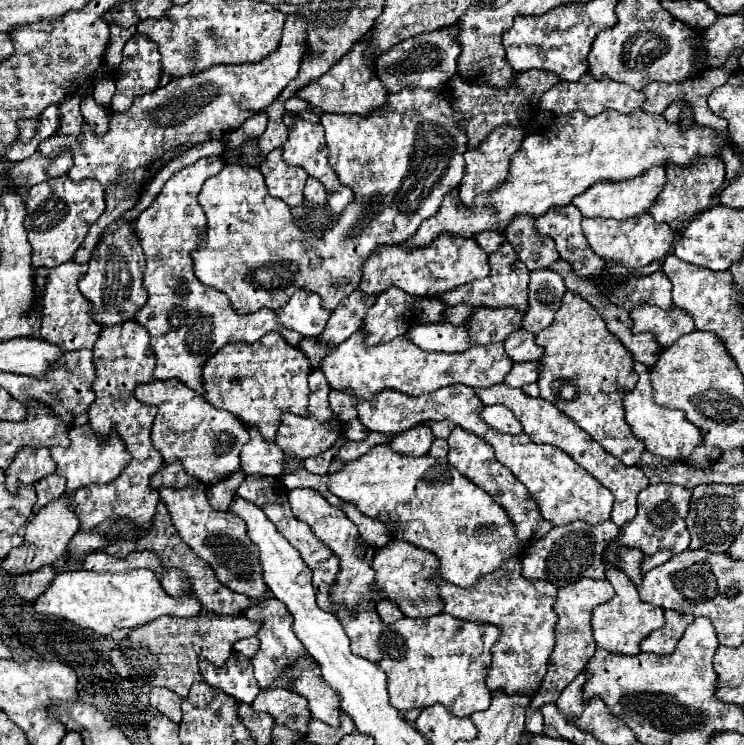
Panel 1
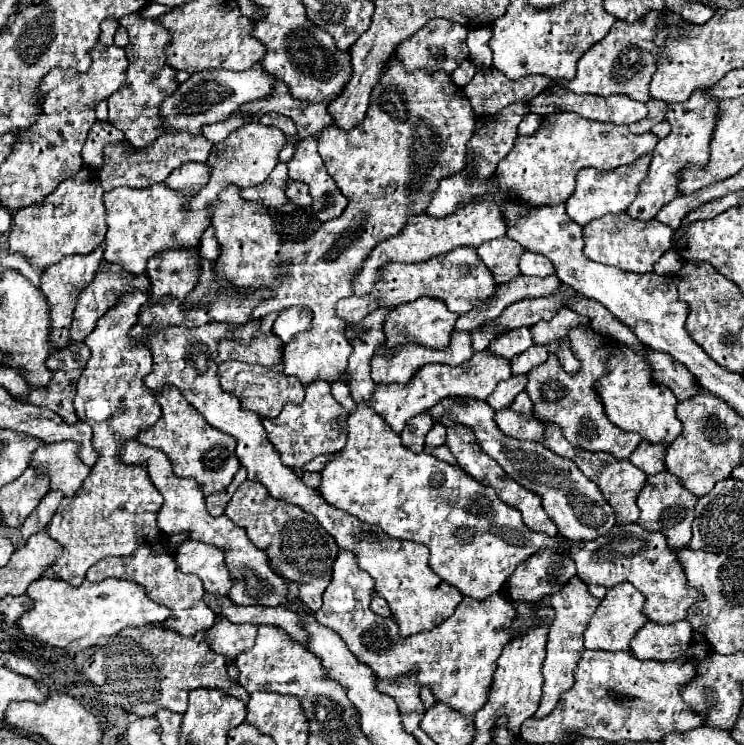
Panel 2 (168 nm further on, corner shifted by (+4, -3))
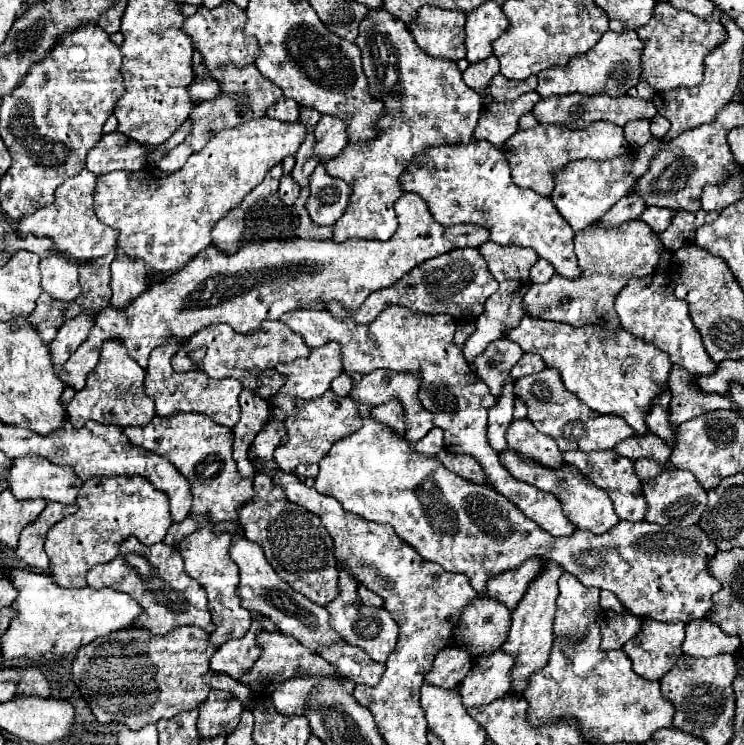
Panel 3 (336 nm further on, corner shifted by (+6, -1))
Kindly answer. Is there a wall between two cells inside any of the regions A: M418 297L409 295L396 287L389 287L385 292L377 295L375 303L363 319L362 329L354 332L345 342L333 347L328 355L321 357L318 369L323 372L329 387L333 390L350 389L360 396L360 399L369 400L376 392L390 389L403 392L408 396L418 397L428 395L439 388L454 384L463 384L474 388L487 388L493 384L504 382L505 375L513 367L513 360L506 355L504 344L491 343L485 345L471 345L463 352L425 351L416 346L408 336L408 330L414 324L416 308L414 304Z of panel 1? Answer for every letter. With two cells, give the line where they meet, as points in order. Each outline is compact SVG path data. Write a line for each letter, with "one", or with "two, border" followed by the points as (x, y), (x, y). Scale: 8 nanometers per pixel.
A: two, border (362, 329), (365, 334), (365, 342), (369, 345), (389, 341), (397, 335), (407, 333)

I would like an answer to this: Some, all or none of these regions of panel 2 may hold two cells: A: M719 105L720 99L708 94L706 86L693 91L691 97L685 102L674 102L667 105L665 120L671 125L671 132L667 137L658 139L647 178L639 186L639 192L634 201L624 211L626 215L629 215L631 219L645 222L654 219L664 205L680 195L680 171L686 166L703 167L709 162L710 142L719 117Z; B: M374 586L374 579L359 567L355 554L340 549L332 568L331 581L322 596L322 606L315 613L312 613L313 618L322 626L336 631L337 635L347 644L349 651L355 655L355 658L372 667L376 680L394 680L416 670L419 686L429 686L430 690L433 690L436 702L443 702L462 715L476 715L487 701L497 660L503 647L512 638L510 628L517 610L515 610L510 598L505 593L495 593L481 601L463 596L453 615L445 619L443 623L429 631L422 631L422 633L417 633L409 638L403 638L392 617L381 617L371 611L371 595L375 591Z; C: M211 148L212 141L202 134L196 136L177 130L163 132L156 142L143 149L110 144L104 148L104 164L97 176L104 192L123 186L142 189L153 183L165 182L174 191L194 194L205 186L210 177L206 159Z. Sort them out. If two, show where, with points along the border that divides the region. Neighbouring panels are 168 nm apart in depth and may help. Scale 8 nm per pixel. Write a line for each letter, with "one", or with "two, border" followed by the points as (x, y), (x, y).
A: one
B: one
C: two, border (205, 162), (183, 162), (165, 181)

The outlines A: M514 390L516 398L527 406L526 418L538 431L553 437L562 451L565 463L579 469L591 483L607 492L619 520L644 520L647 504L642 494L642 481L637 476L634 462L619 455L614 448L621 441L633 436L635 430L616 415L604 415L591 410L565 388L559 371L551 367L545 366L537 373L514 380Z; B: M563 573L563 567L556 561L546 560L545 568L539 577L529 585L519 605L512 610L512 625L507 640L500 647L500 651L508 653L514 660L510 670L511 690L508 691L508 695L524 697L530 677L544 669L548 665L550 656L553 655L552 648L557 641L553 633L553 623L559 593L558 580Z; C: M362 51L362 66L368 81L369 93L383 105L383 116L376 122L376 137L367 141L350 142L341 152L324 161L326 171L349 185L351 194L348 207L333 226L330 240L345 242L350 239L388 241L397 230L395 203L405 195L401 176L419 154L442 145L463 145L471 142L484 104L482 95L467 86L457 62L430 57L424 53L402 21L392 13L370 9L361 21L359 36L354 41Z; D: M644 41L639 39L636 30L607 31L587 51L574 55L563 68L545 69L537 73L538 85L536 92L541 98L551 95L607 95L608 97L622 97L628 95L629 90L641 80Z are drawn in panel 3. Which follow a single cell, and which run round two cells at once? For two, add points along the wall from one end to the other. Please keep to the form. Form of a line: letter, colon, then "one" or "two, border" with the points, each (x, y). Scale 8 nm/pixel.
A: two, border (614, 448), (590, 450), (588, 452), (569, 449), (562, 452)
B: one
C: one
D: one

